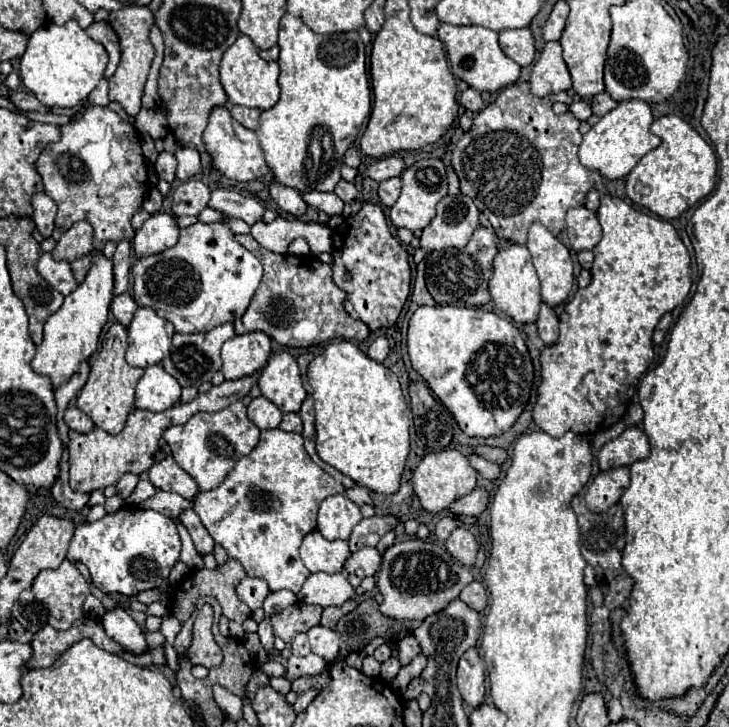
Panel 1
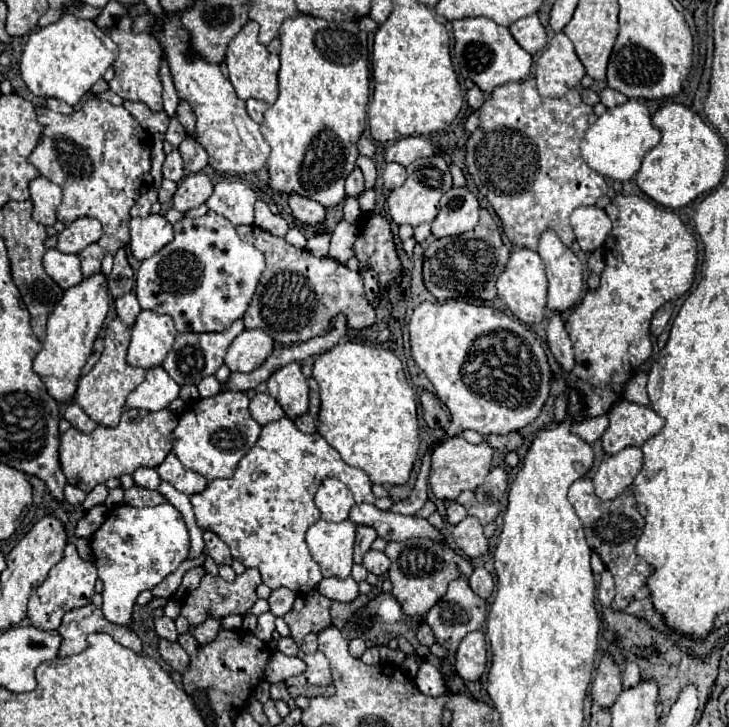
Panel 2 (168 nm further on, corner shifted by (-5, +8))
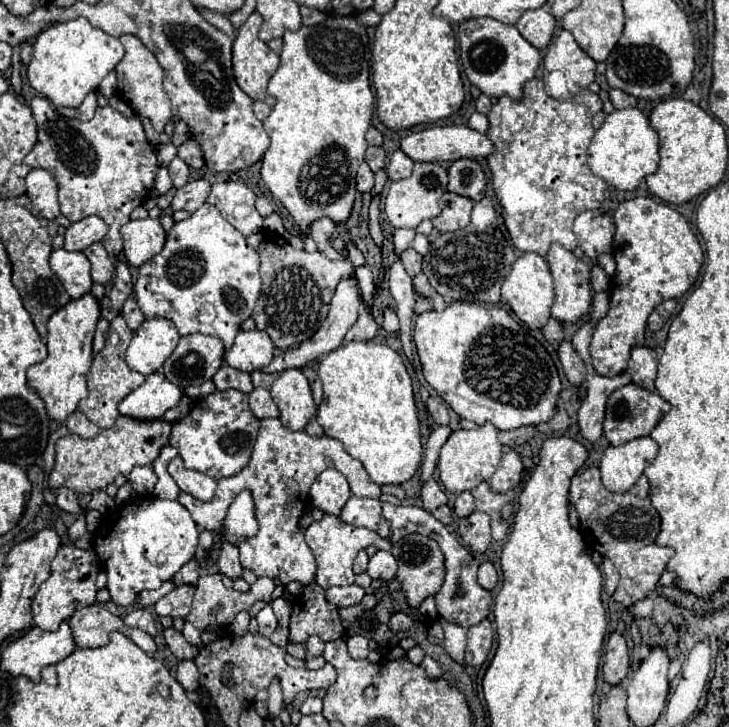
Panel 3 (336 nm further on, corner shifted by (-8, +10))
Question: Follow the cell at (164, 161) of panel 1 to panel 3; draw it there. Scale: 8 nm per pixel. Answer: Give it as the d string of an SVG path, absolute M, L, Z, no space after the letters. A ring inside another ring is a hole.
M178 156L168 164L168 172L170 172L170 178L174 182L176 188L182 188L186 182L188 182L188 176L190 176L190 168L184 160L180 160Z

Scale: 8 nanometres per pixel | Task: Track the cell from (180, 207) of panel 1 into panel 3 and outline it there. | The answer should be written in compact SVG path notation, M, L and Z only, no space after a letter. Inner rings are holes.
M198 178L188 182L184 188L180 188L172 200L174 210L188 210L196 212L208 198L212 184L206 178Z

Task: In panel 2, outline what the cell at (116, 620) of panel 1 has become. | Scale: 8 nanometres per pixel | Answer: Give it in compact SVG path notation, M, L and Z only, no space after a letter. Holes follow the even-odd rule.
M169 502L151 508L121 504L109 512L107 520L93 534L91 550L103 582L101 610L109 622L129 626L139 592L153 590L167 574L175 572L177 566L187 560L189 532L181 512Z

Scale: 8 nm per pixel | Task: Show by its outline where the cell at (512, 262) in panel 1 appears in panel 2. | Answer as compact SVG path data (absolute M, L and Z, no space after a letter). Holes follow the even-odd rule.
M515 248L503 274L497 278L497 294L521 322L539 324L545 316L547 302L547 276L539 254L527 248Z

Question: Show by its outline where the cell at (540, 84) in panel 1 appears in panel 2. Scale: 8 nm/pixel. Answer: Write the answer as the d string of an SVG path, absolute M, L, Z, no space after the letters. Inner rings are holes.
M555 34L535 63L535 73L528 78L535 80L541 96L561 98L575 88L585 76L585 66L573 50L573 42L563 34Z

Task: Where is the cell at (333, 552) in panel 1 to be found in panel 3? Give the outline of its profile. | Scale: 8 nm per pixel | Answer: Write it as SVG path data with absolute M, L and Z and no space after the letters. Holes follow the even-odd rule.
M324 516L322 520L310 524L306 528L306 542L310 546L310 550L316 556L316 584L320 584L322 588L330 588L330 586L346 586L346 584L354 584L354 572L352 572L352 562L358 554L358 550L368 548L370 544L374 544L376 548L384 548L384 540L380 536L376 536L376 532L366 530L366 528L356 528L350 526L346 522L342 522L338 516Z

